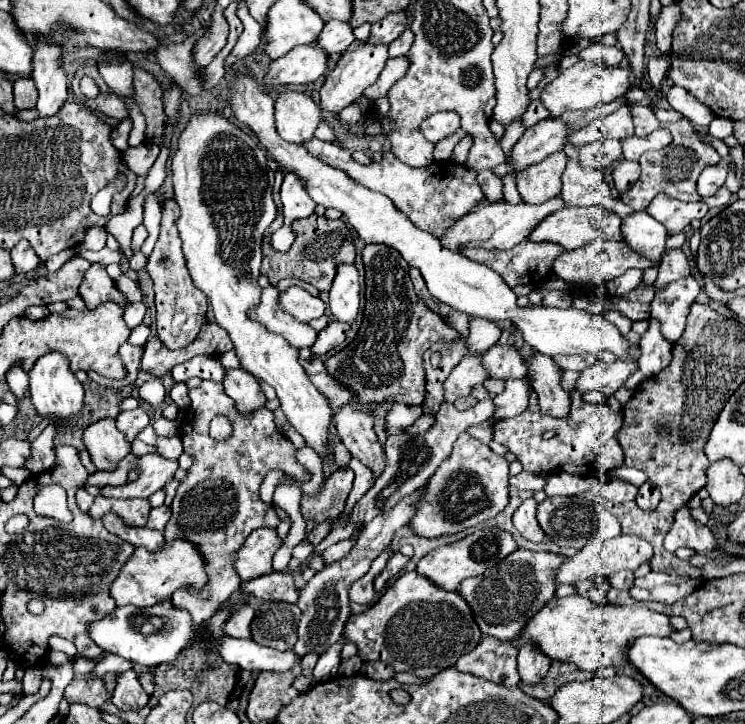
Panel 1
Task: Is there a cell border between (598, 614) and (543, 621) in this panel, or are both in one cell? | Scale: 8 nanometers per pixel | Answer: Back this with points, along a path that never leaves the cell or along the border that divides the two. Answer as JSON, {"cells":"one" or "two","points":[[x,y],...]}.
{"cells":"one","points":[[582,613]]}

